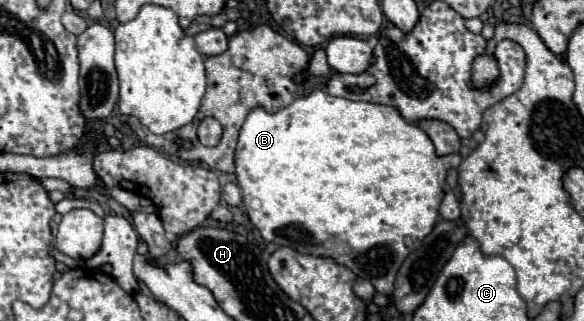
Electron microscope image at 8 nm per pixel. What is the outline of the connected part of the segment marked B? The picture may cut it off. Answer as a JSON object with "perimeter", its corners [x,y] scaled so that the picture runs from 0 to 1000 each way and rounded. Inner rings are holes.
{"perimeter":[[[536,280],[529,299],[512,299],[505,305],[495,330],[474,343],[474,349],[457,349],[450,330],[440,330],[426,343],[420,386],[409,405],[409,442],[402,461],[402,548],[406,573],[413,579],[416,598],[416,642],[420,660],[430,685],[430,698],[447,723],[447,735],[457,754],[467,754],[474,766],[495,766],[515,791],[543,791],[543,798],[567,798],[587,829],[598,829],[615,866],[632,872],[649,916],[670,922],[673,916],[673,872],[676,854],[687,829],[687,816],[707,785],[714,766],[721,766],[728,729],[741,717],[748,679],[752,679],[752,636],[759,617],[759,573],[769,523],[779,523],[789,511],[786,480],[769,480],[762,492],[748,486],[741,467],[741,442],[735,424],[711,386],[697,380],[673,343],[670,330],[652,330],[652,324],[635,324],[635,318],[608,318],[594,305],[577,305],[567,299],[553,280]]]}

